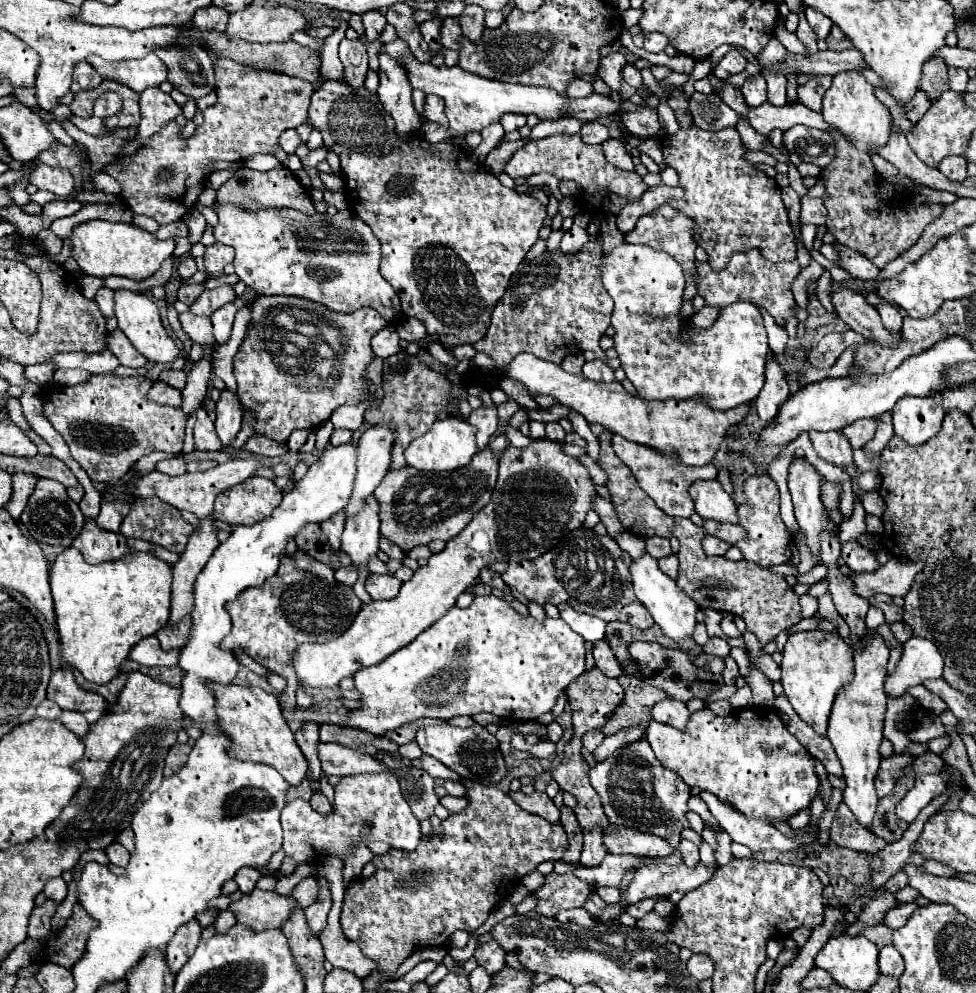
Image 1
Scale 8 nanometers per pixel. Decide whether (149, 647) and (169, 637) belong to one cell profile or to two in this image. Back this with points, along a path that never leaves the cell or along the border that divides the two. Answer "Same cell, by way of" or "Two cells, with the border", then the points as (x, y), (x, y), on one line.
Two cells, with the border (156, 635), (156, 638), (160, 641), (161, 647), (165, 651), (175, 649), (179, 651)

